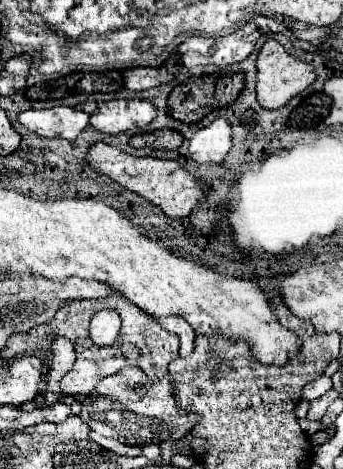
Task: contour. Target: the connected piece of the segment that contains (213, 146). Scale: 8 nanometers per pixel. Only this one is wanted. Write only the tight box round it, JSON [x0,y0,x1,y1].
[189,119,231,163]

